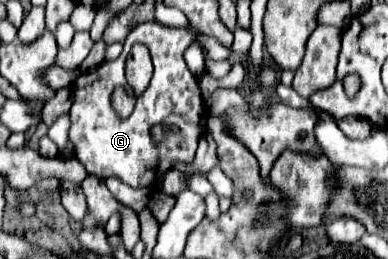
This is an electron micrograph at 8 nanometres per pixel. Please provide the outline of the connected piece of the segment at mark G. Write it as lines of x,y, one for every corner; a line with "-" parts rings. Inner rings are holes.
158,21
142,23
124,41
124,51
114,61
104,61
96,71
82,73
74,83
74,101
70,109
70,131
68,139
74,145
74,157
84,165
88,175
105,180
110,176
120,177
130,187
156,187
160,177
170,169
174,161
192,163
196,145
198,145
198,123
204,115
204,103
200,99
200,89
196,77
188,71
184,61
184,51
196,43
196,35
184,27
168,27
-
134,43
148,47
154,75
146,91
138,97
136,107
130,117
122,119
110,101
110,95
116,87
132,89
124,79
124,61
-
164,123
166,127
178,127
180,133
168,135
168,141
154,143
152,127
-
154,171
152,177
148,173

